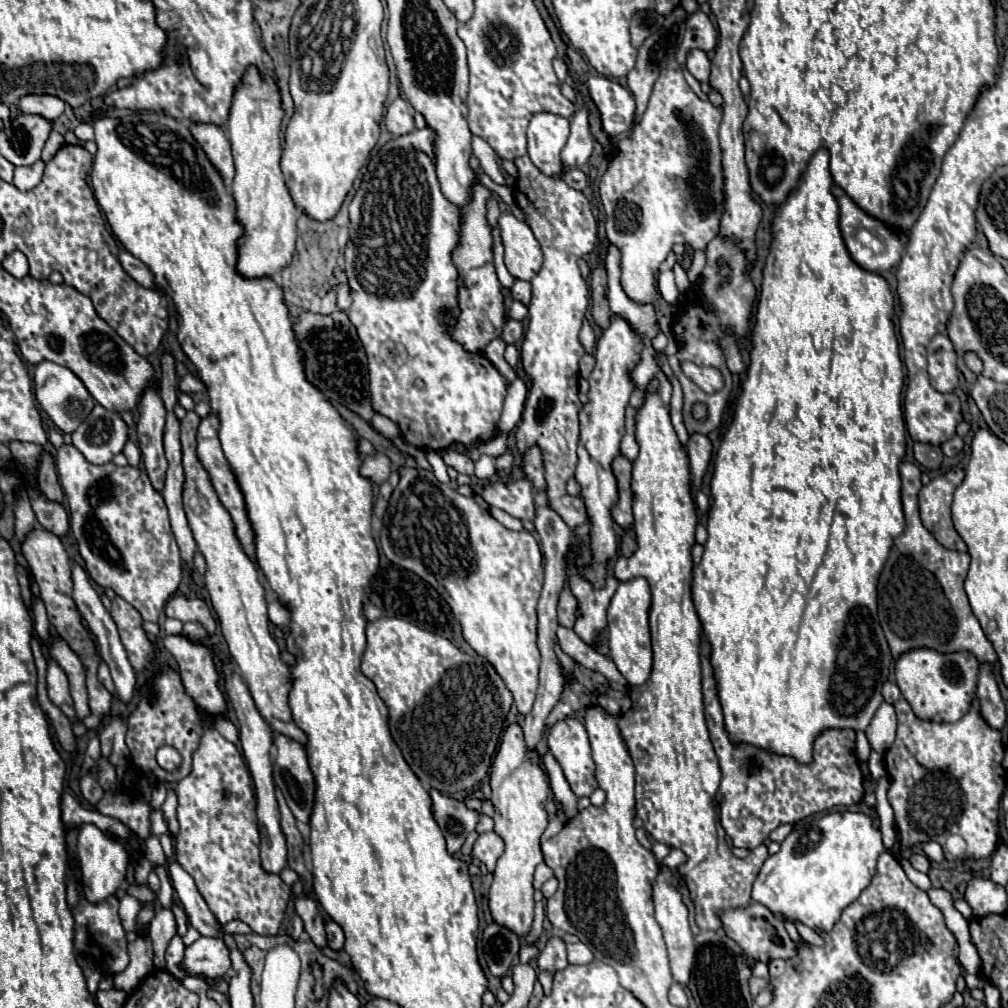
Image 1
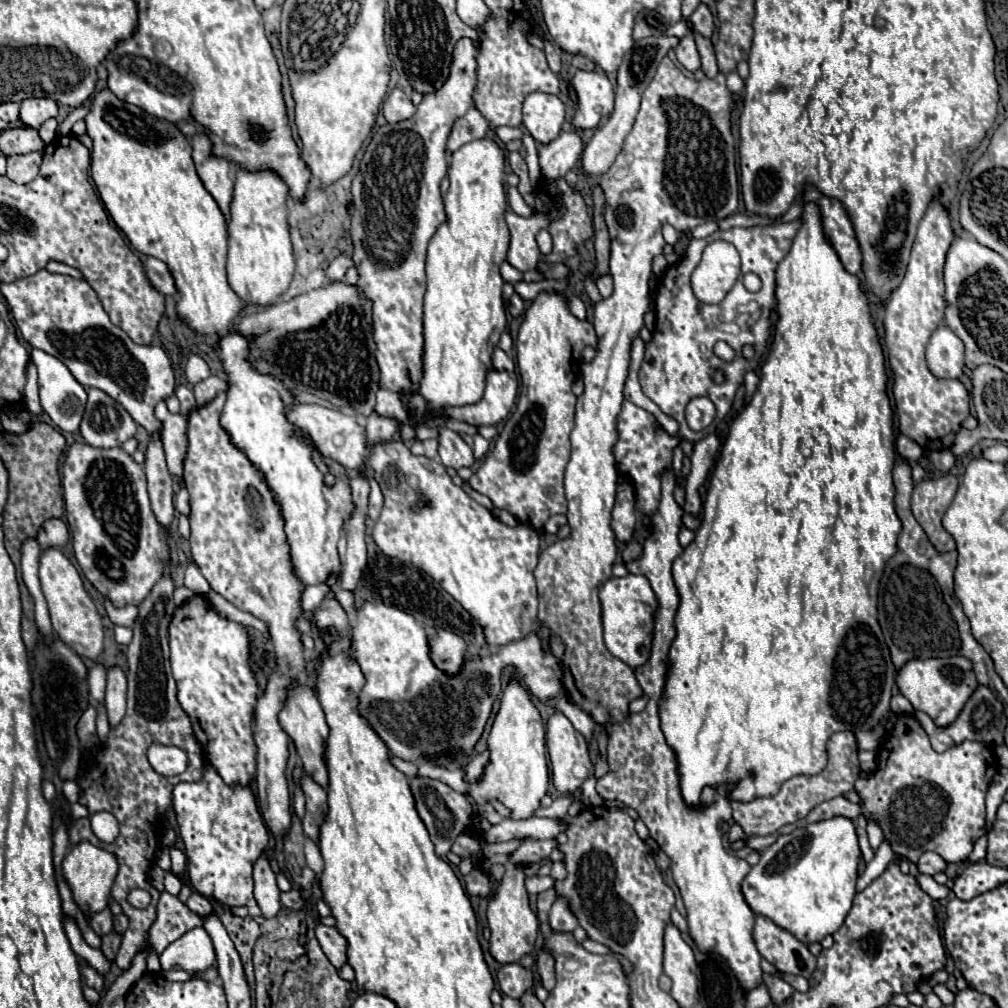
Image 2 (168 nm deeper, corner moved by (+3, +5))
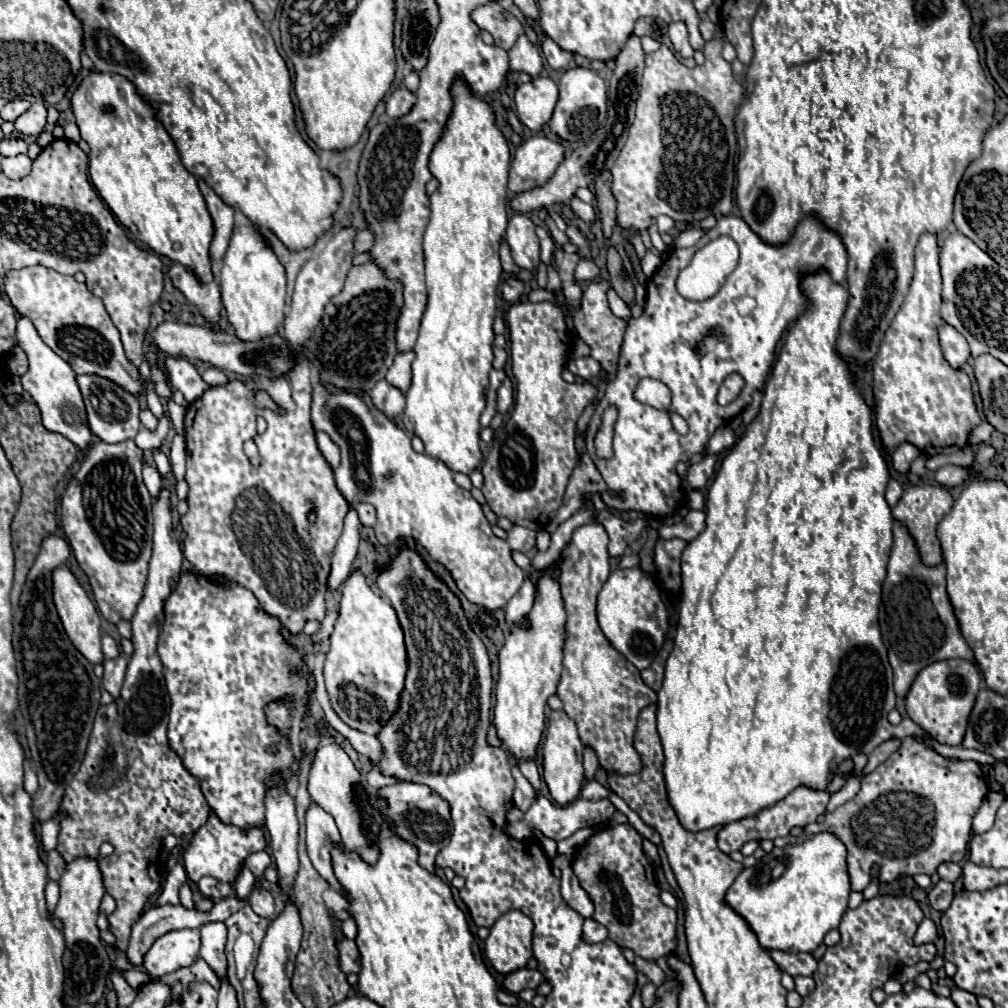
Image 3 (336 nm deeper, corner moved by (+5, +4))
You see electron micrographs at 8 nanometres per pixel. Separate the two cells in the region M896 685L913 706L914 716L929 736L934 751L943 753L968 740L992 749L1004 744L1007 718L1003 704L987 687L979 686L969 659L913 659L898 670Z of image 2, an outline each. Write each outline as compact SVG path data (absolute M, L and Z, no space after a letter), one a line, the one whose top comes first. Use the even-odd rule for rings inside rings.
M961 656L930 659L913 659L898 670L896 685L913 706L914 712L929 715L937 727L948 727L960 715L979 682L971 661Z
M984 685L976 687L976 691L973 692L971 698L963 706L960 715L957 716L957 720L953 724L948 724L948 727L937 727L929 715L920 711L914 712L914 716L918 719L927 736L929 736L933 750L939 753L943 753L947 749L951 749L951 747L960 745L960 743L968 740L977 741L977 743L981 743L985 747L992 749L1004 744L1004 731L1007 725L1007 718L1003 704Z

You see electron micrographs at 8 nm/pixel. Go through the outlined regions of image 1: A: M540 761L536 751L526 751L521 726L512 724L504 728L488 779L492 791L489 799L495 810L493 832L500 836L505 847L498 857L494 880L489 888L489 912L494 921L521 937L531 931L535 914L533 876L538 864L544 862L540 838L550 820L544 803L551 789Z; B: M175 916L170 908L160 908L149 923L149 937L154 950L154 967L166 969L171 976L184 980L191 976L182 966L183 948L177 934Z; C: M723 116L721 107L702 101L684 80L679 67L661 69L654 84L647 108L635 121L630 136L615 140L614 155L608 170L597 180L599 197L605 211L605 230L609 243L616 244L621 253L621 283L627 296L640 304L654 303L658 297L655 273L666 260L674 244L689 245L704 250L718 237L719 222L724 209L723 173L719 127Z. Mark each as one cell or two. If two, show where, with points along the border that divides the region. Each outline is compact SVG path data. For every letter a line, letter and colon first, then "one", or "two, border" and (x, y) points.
A: one
B: two, border (175, 933), (167, 943), (164, 952), (165, 968)
C: one

